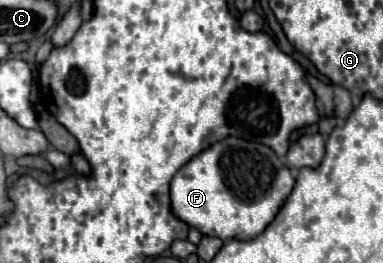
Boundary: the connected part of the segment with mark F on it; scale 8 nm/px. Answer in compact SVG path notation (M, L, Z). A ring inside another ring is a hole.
M226 137L192 157L170 183L172 215L202 235L230 239L252 239L260 235L278 215L294 187L290 169L278 155L256 141Z

